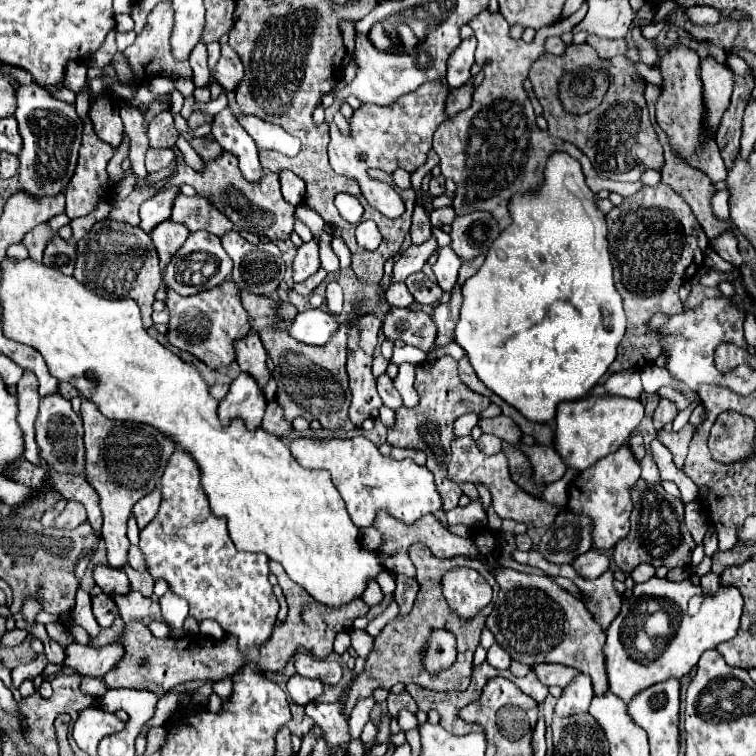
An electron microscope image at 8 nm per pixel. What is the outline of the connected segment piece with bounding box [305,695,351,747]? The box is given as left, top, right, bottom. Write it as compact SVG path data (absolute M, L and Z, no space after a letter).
M343 695L339 701L331 703L331 705L325 705L325 703L307 703L305 705L305 713L323 729L323 735L325 735L325 741L327 745L341 745L341 743L349 743L349 727L347 727L347 719L341 715L341 701L343 701Z

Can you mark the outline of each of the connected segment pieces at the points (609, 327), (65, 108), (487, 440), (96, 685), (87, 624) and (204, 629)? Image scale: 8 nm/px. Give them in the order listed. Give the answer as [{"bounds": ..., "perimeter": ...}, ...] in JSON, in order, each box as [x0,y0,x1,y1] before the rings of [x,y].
[{"bounds":[455,151,625,423],"perimeter":[[[555,151],[553,155],[549,155],[545,163],[541,187],[533,191],[525,191],[521,195],[513,195],[513,199],[509,199],[509,215],[511,215],[511,225],[493,241],[481,269],[473,277],[469,277],[463,285],[463,307],[461,307],[459,323],[455,327],[455,341],[465,349],[477,377],[481,379],[485,387],[497,393],[505,403],[519,409],[529,421],[547,423],[555,417],[555,409],[561,401],[575,401],[579,397],[589,395],[589,391],[597,385],[601,375],[613,363],[617,355],[617,345],[625,335],[625,313],[623,313],[621,295],[613,281],[613,265],[611,265],[611,253],[609,253],[609,241],[607,241],[605,213],[595,205],[595,195],[587,187],[585,175],[581,171],[581,163],[577,159],[561,151]]]},{"bounds":[15,85,83,197],"perimeter":[[[21,85],[17,89],[15,119],[19,121],[19,133],[23,139],[23,149],[17,155],[21,191],[33,197],[59,195],[73,177],[81,147],[83,121],[75,113],[75,103],[55,99],[39,85]]]},{"bounds":[477,435,501,455],"perimeter":[[[481,435],[477,439],[477,447],[485,455],[495,455],[495,453],[501,451],[501,439],[495,437],[495,435]]]},{"bounds":[80,676,108,696],"perimeter":[[[82,676],[82,683],[80,685],[81,692],[89,696],[102,696],[108,689],[99,679],[92,679]]]},{"bounds":[71,591,101,639],"perimeter":[[[77,591],[77,603],[73,607],[71,619],[77,625],[81,625],[89,633],[91,639],[95,639],[97,633],[101,631],[101,627],[97,627],[97,621],[95,621],[95,617],[91,613],[91,595],[85,593],[85,591]]]},{"bounds":[199,619,225,639],"perimeter":[[[207,619],[207,621],[201,621],[199,627],[201,627],[201,635],[205,635],[207,639],[223,639],[225,637],[225,631],[219,627],[217,621]]]}]

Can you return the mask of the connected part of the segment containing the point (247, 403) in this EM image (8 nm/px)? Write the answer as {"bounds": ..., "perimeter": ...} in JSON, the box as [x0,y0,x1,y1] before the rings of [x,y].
{"bounds":[219,373,265,429],"perimeter":[[[241,373],[229,387],[229,393],[219,403],[219,419],[221,423],[229,423],[235,417],[241,417],[245,427],[253,429],[261,425],[265,411],[265,397],[259,385],[251,379],[251,375]]]}

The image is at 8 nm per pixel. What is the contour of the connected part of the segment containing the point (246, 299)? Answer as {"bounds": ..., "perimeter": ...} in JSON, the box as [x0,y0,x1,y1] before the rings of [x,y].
{"bounds":[241,291,381,431],"perimeter":[[[241,291],[241,301],[243,307],[247,309],[253,329],[259,333],[263,347],[267,349],[267,355],[271,357],[271,361],[275,363],[273,369],[273,379],[277,383],[277,403],[283,409],[285,419],[291,423],[297,417],[303,417],[307,421],[317,419],[325,429],[331,431],[351,431],[353,423],[347,417],[347,409],[349,409],[349,387],[347,387],[347,371],[345,371],[345,359],[347,359],[347,339],[349,339],[349,331],[353,327],[357,327],[359,333],[359,347],[367,353],[373,355],[373,349],[377,345],[377,333],[381,327],[381,321],[373,315],[365,315],[359,317],[357,323],[349,325],[341,325],[337,335],[333,335],[333,339],[325,345],[325,347],[313,347],[313,345],[305,345],[295,341],[293,337],[287,335],[287,331],[273,331],[273,323],[275,319],[275,301],[271,297],[265,295],[253,295],[247,291]]]}

